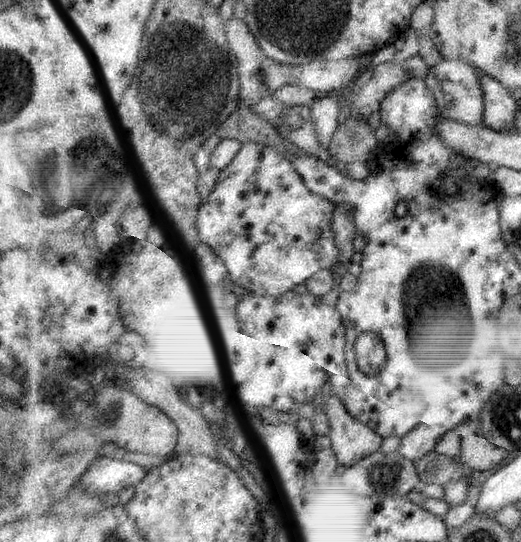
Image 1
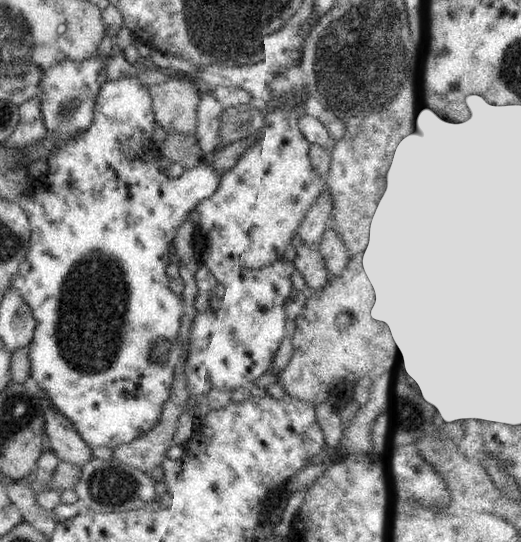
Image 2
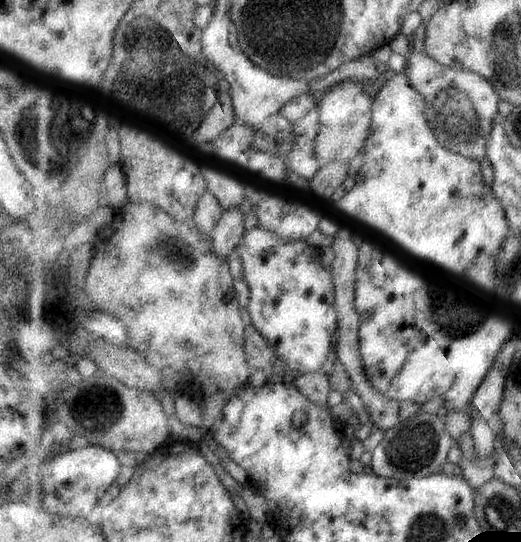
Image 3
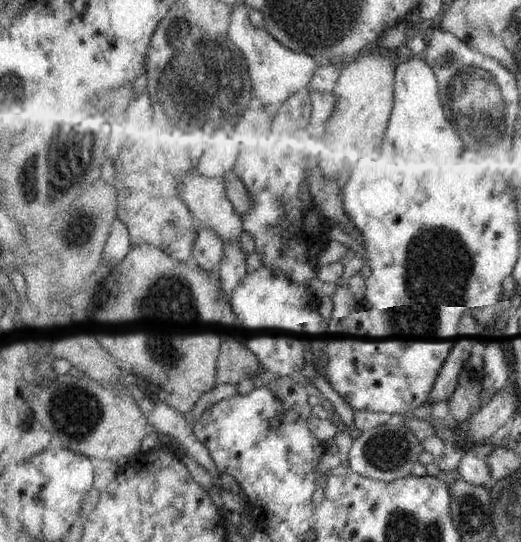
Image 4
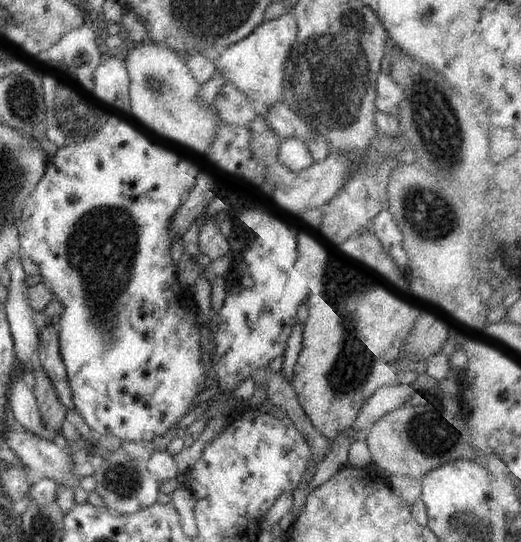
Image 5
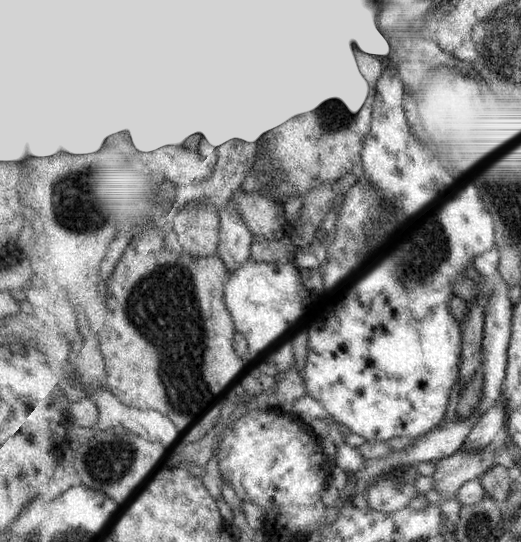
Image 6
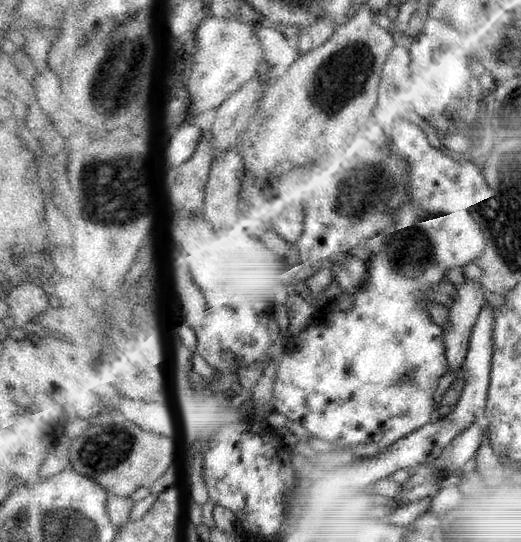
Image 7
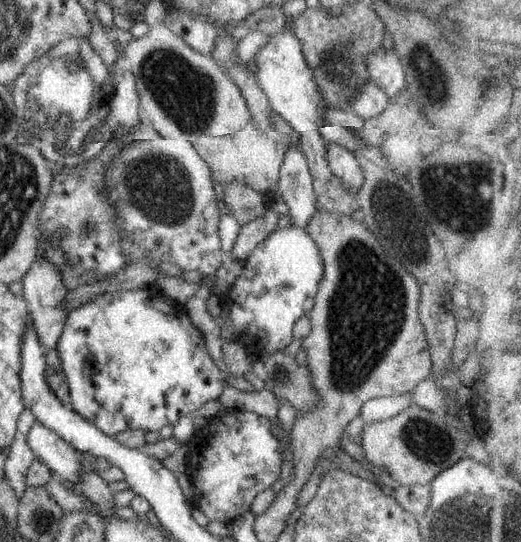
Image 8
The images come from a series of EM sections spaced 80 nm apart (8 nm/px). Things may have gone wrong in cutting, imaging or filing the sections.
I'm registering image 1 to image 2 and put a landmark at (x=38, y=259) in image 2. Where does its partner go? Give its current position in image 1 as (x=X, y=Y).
(x=490, y=256)

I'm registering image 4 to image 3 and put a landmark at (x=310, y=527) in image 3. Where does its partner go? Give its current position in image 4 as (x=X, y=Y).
(x=291, y=524)

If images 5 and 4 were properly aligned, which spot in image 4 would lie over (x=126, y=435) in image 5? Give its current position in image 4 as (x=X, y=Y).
(x=383, y=411)

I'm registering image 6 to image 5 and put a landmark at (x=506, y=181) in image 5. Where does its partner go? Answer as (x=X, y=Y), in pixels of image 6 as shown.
(x=9, y=173)

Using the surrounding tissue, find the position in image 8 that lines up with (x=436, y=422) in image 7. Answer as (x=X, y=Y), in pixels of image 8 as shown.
(x=66, y=411)

